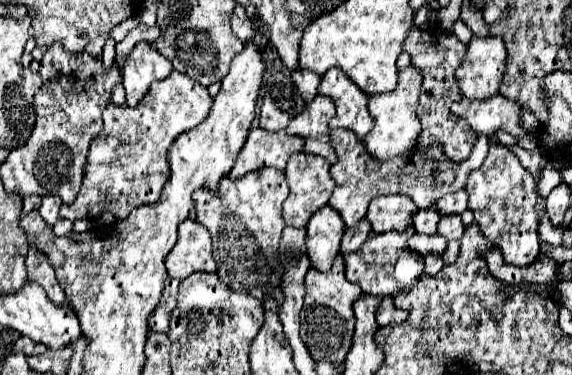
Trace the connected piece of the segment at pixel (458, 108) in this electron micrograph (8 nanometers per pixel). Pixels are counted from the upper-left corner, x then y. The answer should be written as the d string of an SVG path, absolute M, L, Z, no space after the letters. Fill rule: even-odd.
M495 95L485 101L461 99L451 105L451 111L465 119L479 135L493 137L497 131L507 131L513 137L525 137L527 131L521 121L521 107L503 95Z

